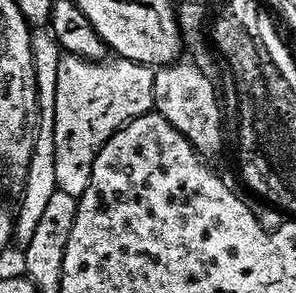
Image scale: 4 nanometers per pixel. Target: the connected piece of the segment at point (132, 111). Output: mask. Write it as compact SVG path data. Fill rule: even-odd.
M61 55L57 73L54 124L56 187L80 197L89 183L94 160L106 140L132 118L149 113L155 69L128 59L93 60Z

